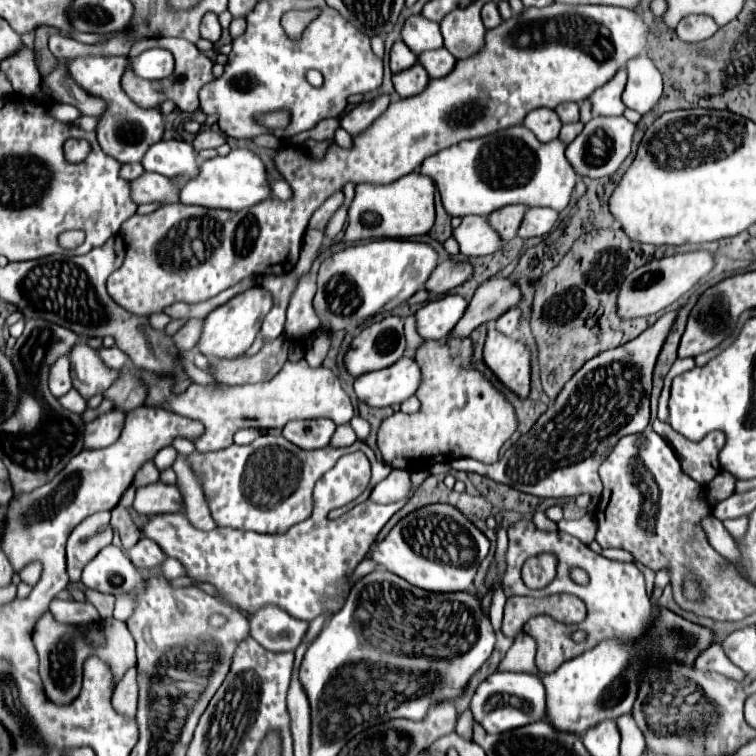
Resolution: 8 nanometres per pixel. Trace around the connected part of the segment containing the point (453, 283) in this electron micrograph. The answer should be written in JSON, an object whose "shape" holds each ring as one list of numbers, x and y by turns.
{"shape":[[446,259,446,261,438,263,436,271,432,273,432,277,428,279,424,289,430,295,442,295,442,293,448,293,450,289,462,285,470,275,472,275,472,265,470,263,460,263,460,261]]}

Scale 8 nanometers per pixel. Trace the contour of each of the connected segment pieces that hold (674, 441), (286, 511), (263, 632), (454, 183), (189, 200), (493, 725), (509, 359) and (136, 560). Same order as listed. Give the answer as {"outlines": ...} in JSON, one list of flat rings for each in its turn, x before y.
{"outlines":[[[656,419,652,427,660,437,664,437,672,445,686,475,690,475,700,485,706,485,714,479,718,473,718,453,724,443,724,435,720,431,708,433,702,441,694,443,684,435,676,433,668,423,660,419]],[[260,435,250,445,232,445,214,453,192,453,188,455,188,463,196,473,206,503,210,507,212,519,222,527,234,527,242,531,256,531,278,535,286,533,292,525,308,519,312,515,312,489,314,483,334,467,338,457,362,451,372,463,372,479,366,489,366,495,380,483,386,475,390,475,390,467,376,459,374,451,364,443,356,441,350,447,324,447,314,451,304,451,292,443,288,443,282,435]],[[270,605,250,617,250,627,252,637,264,649,270,649,274,653,294,651,308,631,308,623,292,619,282,609]],[[514,125,502,129,500,133,460,141,448,149,442,149,430,155,418,169,418,173,436,181,436,187,442,197,442,205,450,217,466,217,466,215,490,215,492,211,504,205,526,205,526,207,550,207,554,211,562,211,570,203,570,193,576,185,576,173,570,161,564,155,566,143,560,139,552,139,550,143,540,143,526,127]],[[234,149,226,157,214,157,200,163,200,171,194,179,188,179,180,189,180,203,184,205,202,205,214,209,240,211,252,207,270,197,270,185,266,167,258,155,248,149]],[[492,673,486,681,478,685,470,703,470,711,474,719,490,735,540,721,544,717,544,709,546,709,544,685,538,675,530,675,530,673]],[[494,327,488,331,484,347,484,363,498,377,502,385,514,391,520,399,530,393,530,351,522,341,498,333]],[[142,537,130,551,128,551,128,557,130,561,138,567,138,569,156,569,164,563,166,559,166,553,152,543,152,539,146,539]]]}

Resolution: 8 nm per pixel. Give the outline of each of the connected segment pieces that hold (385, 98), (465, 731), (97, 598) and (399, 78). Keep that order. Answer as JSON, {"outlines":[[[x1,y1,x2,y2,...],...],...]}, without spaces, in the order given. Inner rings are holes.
{"outlines":[[[378,95,372,101,362,101,360,105,356,105,352,111,348,111,342,119,340,125,352,135,360,135,366,127,370,127,380,115,382,111,386,111,388,103,392,101,390,95]],[[466,711,462,713,462,717,458,719,458,725,456,725,456,733,462,737,462,739,472,739,472,715]],[[86,589,84,593,86,593,86,601,96,607,96,611,100,613,102,619,112,617,112,611,114,611,114,595,98,593,98,591,94,591,94,589]],[[416,63,414,67,406,69,406,71,400,71,400,73,394,73,392,75,392,83,394,83,394,89,400,97,412,97,412,95,418,95,420,91,424,91,424,87,428,85,430,77,426,73,426,69]]]}

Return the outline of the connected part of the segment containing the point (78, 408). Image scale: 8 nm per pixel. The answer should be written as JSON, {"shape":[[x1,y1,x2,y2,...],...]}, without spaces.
{"shape":[[70,389,58,401,62,407,66,407,68,411,74,411,74,413,84,413,84,409,86,409,86,399,82,399,82,395,76,389]]}

